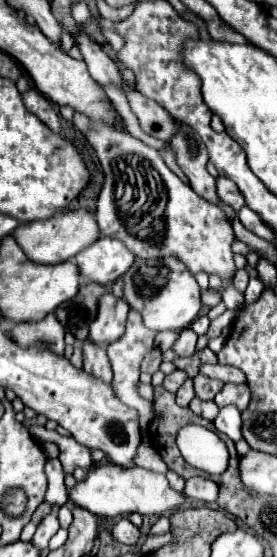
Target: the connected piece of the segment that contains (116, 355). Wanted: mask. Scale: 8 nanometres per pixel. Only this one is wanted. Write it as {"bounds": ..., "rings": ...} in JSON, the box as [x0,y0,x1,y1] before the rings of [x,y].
{"bounds":[108,310,156,442],"rings":[[[130,310],[130,314],[128,314],[128,322],[126,322],[126,332],[124,332],[124,338],[108,346],[108,358],[110,358],[110,364],[112,364],[113,371],[113,390],[116,396],[123,403],[136,409],[136,412],[138,412],[140,429],[143,434],[148,436],[150,442],[151,439],[148,427],[150,422],[152,422],[152,412],[154,412],[154,408],[152,408],[152,402],[139,395],[137,385],[139,383],[140,376],[140,362],[142,362],[142,358],[146,356],[146,352],[154,346],[154,336],[156,336],[156,334],[154,334],[152,330],[144,328],[140,314],[138,314],[138,312],[134,312],[134,310]]]}

